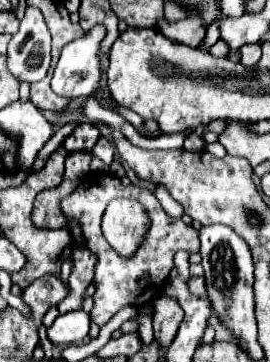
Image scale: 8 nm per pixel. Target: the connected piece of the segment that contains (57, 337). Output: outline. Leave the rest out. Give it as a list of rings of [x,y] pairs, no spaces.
[[[77,309],[59,315],[55,323],[47,329],[47,337],[55,345],[71,345],[83,341],[89,333],[89,327],[91,327],[91,315],[85,313],[83,309]]]

